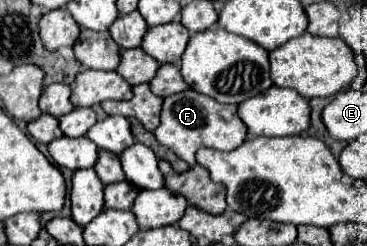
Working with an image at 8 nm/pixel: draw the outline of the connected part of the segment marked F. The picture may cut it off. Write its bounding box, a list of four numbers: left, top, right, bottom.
[154,89,246,167]

